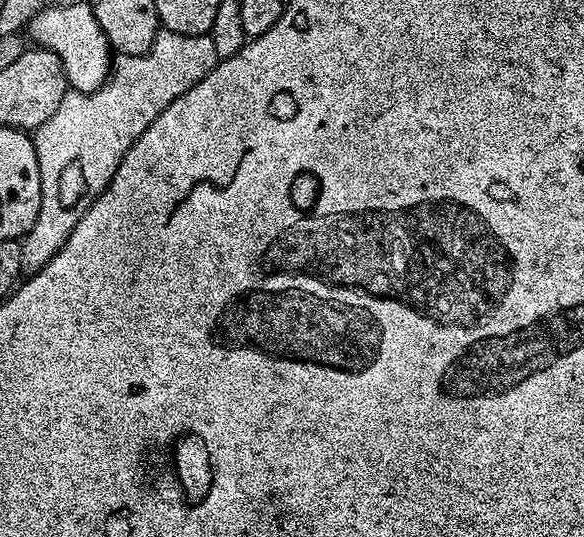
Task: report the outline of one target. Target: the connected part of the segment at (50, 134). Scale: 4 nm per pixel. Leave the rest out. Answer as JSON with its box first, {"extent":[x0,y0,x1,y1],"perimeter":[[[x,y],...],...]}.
{"extent":[21,32,217,273],"perimeter":[[[158,32],[155,43],[138,57],[116,58],[108,81],[94,93],[70,91],[47,123],[32,134],[39,159],[41,202],[39,215],[21,243],[21,272],[38,273],[67,243],[75,223],[108,187],[123,155],[155,123],[158,115],[179,95],[191,91],[217,65],[215,43],[207,35]]]}

